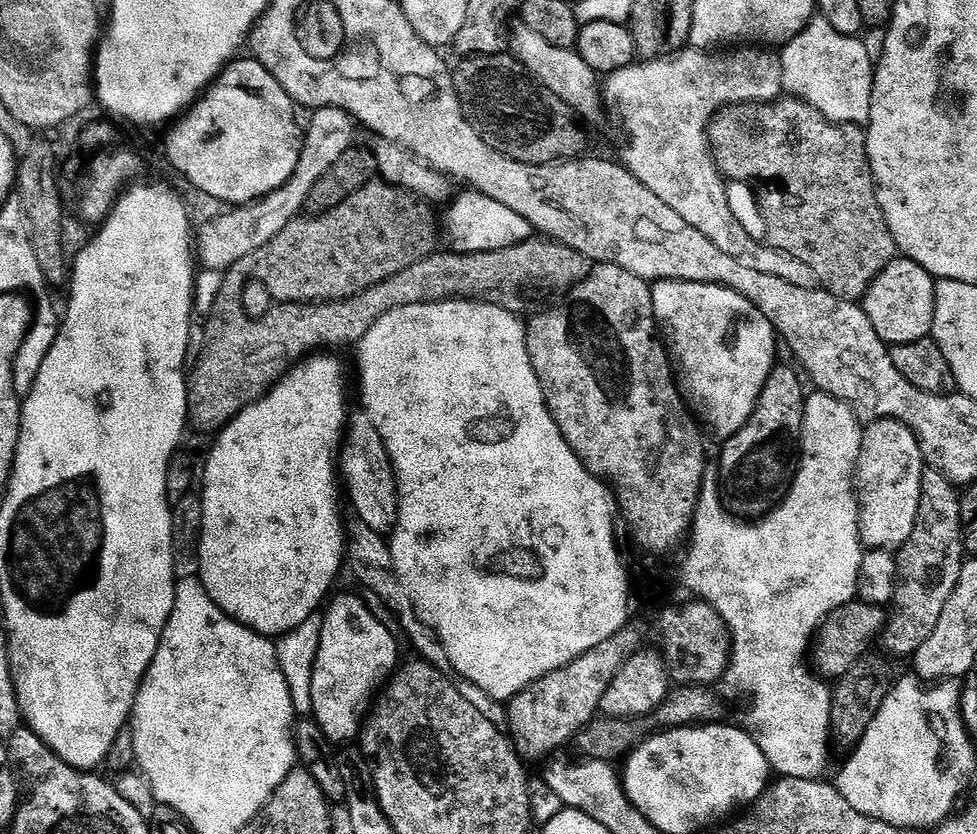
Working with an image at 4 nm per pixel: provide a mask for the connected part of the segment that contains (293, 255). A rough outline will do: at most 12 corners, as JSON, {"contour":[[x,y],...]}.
{"contour":[[373,178],[250,257],[281,304],[349,300],[438,248],[427,199]]}

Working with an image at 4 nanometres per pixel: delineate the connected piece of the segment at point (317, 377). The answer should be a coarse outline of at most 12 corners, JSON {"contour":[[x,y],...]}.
{"contour":[[336,356],[292,365],[204,464],[200,572],[260,636],[346,564]]}

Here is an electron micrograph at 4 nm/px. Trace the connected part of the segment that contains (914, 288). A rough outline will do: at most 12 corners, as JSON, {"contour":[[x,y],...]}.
{"contour":[[897,258],[862,298],[885,344],[929,339],[936,280]]}

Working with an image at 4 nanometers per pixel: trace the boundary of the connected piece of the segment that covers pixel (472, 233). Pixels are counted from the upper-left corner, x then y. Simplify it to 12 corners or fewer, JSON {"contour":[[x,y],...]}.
{"contour":[[468,188],[440,238],[482,253],[533,239],[535,228],[497,199]]}

